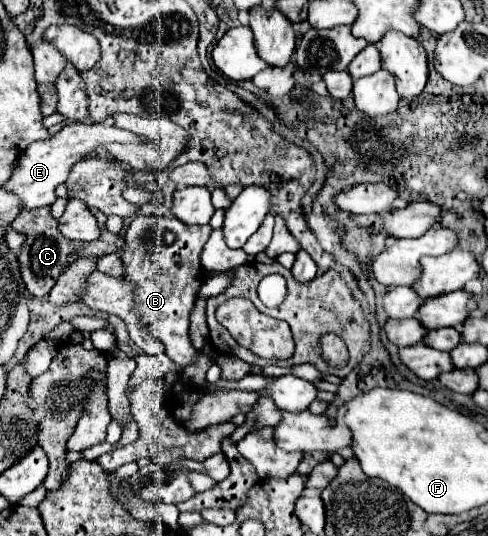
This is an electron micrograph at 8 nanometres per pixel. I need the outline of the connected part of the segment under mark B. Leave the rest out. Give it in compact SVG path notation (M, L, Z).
M137 215L131 225L127 227L125 239L123 239L123 253L121 253L121 263L123 263L123 275L125 279L133 285L133 311L137 313L139 327L147 329L151 335L159 337L163 345L167 347L167 355L171 361L175 361L181 367L187 367L193 363L195 349L189 343L187 329L189 329L189 311L197 299L199 287L205 279L205 271L199 265L199 253L205 245L205 241L211 235L209 225L185 225L175 217L159 217L159 215Z

